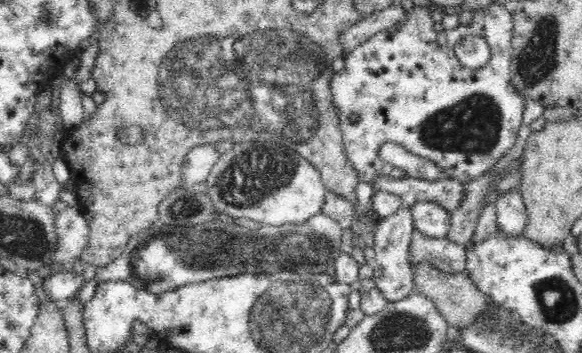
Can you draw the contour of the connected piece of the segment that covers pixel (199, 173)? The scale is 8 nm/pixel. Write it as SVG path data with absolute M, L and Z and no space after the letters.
M214 143L192 147L184 163L184 186L190 188L197 182L207 181L220 155Z

